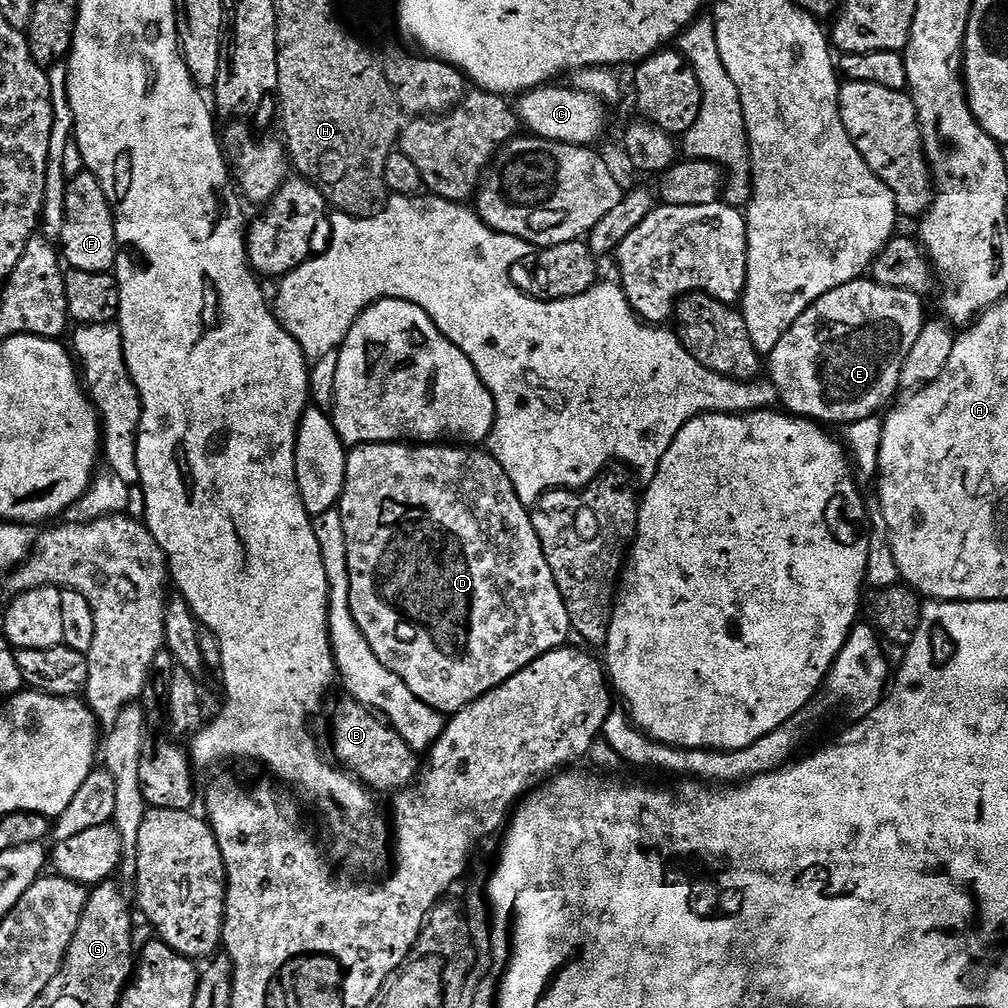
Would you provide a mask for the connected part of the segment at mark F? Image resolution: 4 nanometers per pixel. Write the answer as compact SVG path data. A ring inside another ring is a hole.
M80 170L65 186L65 226L58 244L69 269L112 272L116 267L118 249L112 207L104 196L98 178L87 170Z

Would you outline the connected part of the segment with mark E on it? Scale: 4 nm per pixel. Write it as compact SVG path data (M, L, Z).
M871 278L851 280L846 282L846 286L838 286L834 290L830 290L830 294L822 294L822 298L818 298L818 302L814 306L810 306L806 310L806 314L802 314L802 318L798 318L798 322L794 322L794 326L790 326L790 330L786 330L782 342L778 342L778 346L774 346L774 350L766 358L766 372L771 379L772 385L776 388L779 403L791 415L802 416L806 420L815 420L824 426L833 426L832 424L847 426L883 413L893 403L892 395L901 391L902 366L906 366L906 358L910 358L910 350L914 347L914 342L918 342L918 334L922 334L926 323L924 303L925 301L921 296L910 290L882 286Z

